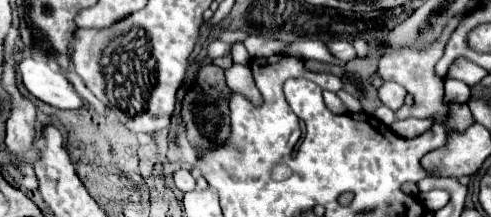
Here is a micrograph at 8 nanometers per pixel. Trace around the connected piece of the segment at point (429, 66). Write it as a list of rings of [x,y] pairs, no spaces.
[[[436,43],[424,51],[412,51],[412,49],[402,49],[398,53],[390,53],[386,57],[380,57],[378,61],[378,75],[384,79],[384,81],[394,81],[394,83],[400,83],[408,93],[414,95],[414,105],[408,107],[403,105],[398,111],[392,111],[386,108],[386,106],[380,106],[375,111],[375,118],[381,123],[388,125],[397,120],[404,120],[406,117],[418,117],[418,119],[432,119],[434,123],[442,125],[448,121],[448,115],[450,115],[450,105],[444,103],[444,79],[438,77],[434,73],[434,65],[436,61],[442,57],[442,51],[444,51],[444,45],[442,43]]]

